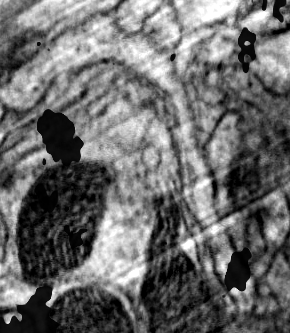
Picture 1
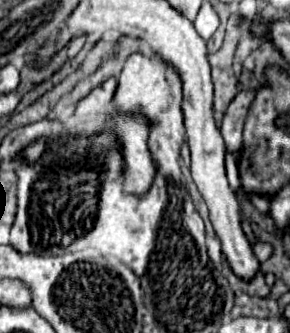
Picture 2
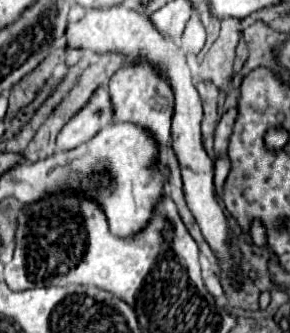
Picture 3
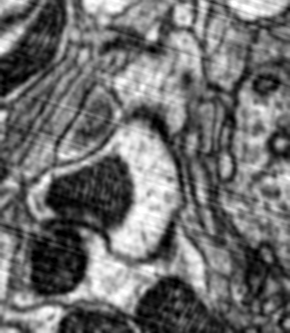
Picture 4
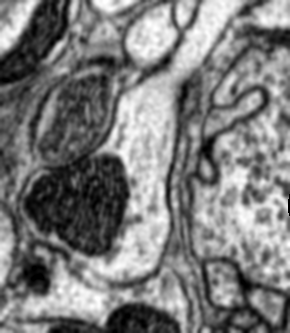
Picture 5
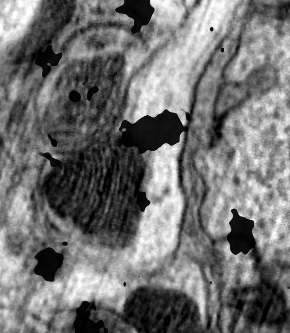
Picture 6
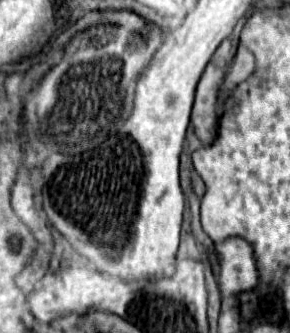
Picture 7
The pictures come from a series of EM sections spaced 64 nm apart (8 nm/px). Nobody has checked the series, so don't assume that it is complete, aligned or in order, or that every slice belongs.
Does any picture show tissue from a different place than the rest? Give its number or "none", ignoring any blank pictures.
none

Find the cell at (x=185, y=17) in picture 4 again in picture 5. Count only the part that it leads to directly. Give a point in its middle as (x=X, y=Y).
(x=185, y=10)

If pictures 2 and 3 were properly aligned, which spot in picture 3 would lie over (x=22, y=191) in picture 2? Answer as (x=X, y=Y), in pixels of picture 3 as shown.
(x=14, y=223)

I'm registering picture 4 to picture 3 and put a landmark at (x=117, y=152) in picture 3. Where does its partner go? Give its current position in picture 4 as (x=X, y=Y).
(x=120, y=163)

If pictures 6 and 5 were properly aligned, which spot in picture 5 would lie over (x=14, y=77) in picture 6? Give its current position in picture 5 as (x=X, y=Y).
(x=4, y=92)

